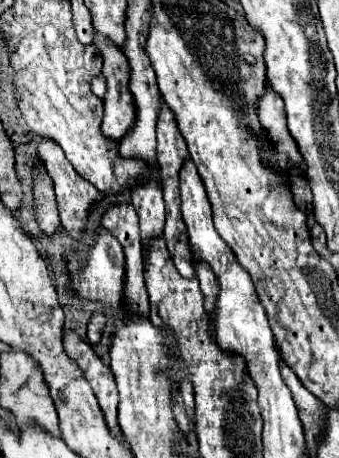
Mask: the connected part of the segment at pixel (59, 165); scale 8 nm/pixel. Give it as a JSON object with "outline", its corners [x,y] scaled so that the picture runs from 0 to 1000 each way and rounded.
{"outline":[[[124,299],[118,312],[112,312],[112,334],[118,334],[124,352],[130,352],[130,365],[136,365],[142,382],[147,382],[147,391],[159,395],[165,443],[171,443],[171,461],[177,461],[183,491],[189,491],[189,500],[195,500],[212,517],[230,517],[236,504],[242,504],[248,491],[254,491],[254,461],[265,456],[265,448],[271,448],[283,434],[295,434],[295,421],[289,421],[289,413],[283,413],[271,400],[260,400],[248,386],[224,382],[218,365],[206,360],[206,352],[201,352],[195,338],[189,338],[189,330],[183,330],[153,303]]]}

